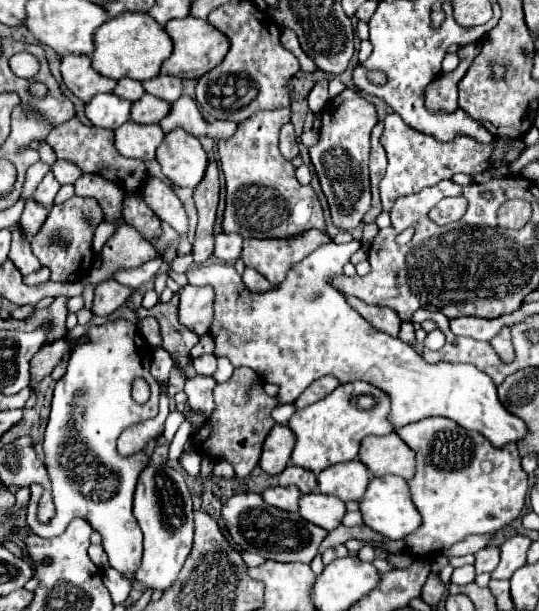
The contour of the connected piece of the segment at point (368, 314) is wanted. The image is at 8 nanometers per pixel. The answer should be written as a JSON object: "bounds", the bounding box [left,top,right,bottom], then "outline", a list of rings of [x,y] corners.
{"bounds":[347,297,401,337],"outline":[[[347,297],[347,303],[365,319],[369,321],[375,329],[391,335],[391,337],[397,337],[399,335],[399,329],[401,329],[401,319],[397,317],[397,313],[393,313],[391,309],[381,309],[381,307],[375,307],[375,305],[365,305],[361,299],[357,297]]]}

